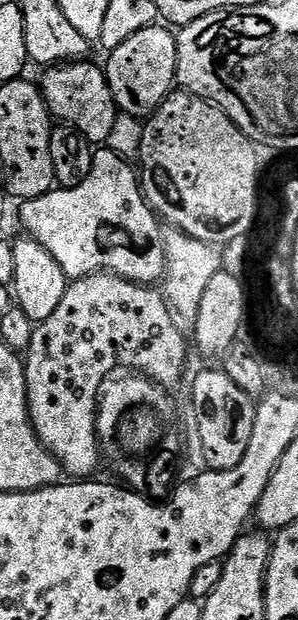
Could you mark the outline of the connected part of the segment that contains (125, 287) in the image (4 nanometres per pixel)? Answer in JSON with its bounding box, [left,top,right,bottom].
[24,273,186,481]

